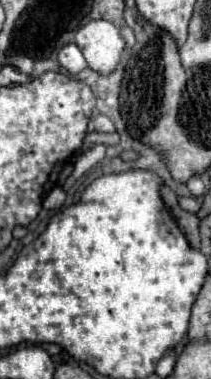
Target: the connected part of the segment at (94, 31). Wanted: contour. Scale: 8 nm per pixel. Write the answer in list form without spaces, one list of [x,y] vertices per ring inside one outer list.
[[[89,21],[75,33],[75,45],[87,59],[87,65],[101,75],[109,75],[123,53],[123,39],[109,21]]]

